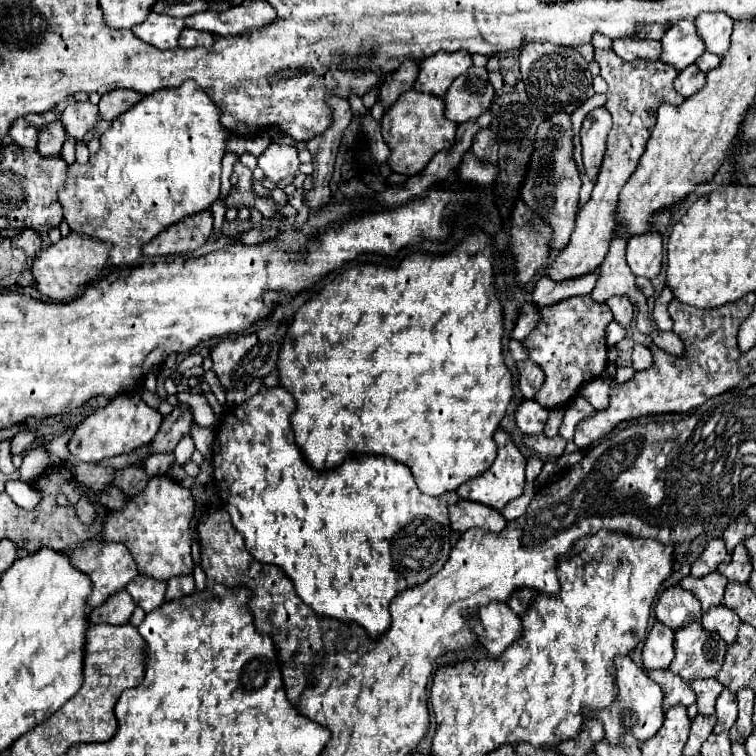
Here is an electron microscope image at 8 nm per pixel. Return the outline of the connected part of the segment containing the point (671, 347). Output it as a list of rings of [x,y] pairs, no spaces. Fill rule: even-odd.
[[[655,329],[651,333],[651,339],[653,339],[653,343],[657,343],[659,347],[663,347],[665,351],[669,351],[673,355],[681,355],[683,353],[683,343],[673,331],[659,331],[659,329]]]

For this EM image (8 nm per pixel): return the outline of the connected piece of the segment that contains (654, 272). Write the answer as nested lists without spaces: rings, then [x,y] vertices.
[[[633,235],[633,239],[627,241],[627,263],[635,275],[655,279],[661,273],[663,263],[661,235]]]

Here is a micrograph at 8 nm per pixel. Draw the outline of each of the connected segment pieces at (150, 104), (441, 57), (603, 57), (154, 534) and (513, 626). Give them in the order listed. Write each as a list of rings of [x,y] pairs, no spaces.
[[[193,81],[143,97],[137,105],[117,117],[101,135],[101,147],[93,157],[89,157],[89,163],[69,165],[65,187],[59,191],[63,219],[69,223],[71,231],[111,241],[113,251],[109,261],[113,265],[139,261],[143,255],[141,247],[149,239],[165,227],[181,221],[185,215],[209,209],[209,205],[219,197],[221,159],[225,155],[229,135],[229,129],[219,123],[219,107]]]
[[[467,51],[457,53],[437,53],[433,57],[425,57],[419,63],[419,77],[415,81],[415,91],[431,93],[443,97],[455,77],[463,75],[469,67],[473,67],[473,57]]]
[[[601,49],[595,51],[595,61],[601,67],[601,77],[609,85],[605,109],[613,117],[613,129],[607,139],[607,151],[591,199],[577,213],[577,227],[571,235],[569,245],[555,257],[555,261],[547,269],[547,275],[555,281],[591,273],[603,263],[603,257],[609,251],[609,241],[617,227],[617,223],[613,223],[613,211],[617,211],[617,195],[621,193],[621,187],[627,183],[627,179],[631,177],[631,173],[639,163],[639,157],[645,151],[645,143],[655,127],[657,107],[661,103],[681,105],[685,101],[685,97],[681,97],[673,89],[677,69],[669,67],[663,61],[643,61],[643,59],[625,61],[617,57],[613,51],[601,51]]]
[[[151,477],[145,491],[131,499],[125,509],[109,513],[109,517],[105,519],[103,539],[123,541],[133,553],[133,559],[141,575],[159,581],[167,581],[177,575],[189,575],[193,571],[189,535],[193,507],[195,499],[189,489],[181,487],[169,477]]]
[[[489,603],[479,611],[481,619],[481,645],[493,655],[499,657],[511,643],[521,639],[523,625],[521,619],[511,611],[507,603]]]

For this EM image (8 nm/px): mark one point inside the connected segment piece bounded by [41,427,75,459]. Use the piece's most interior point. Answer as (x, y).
(58, 447)

